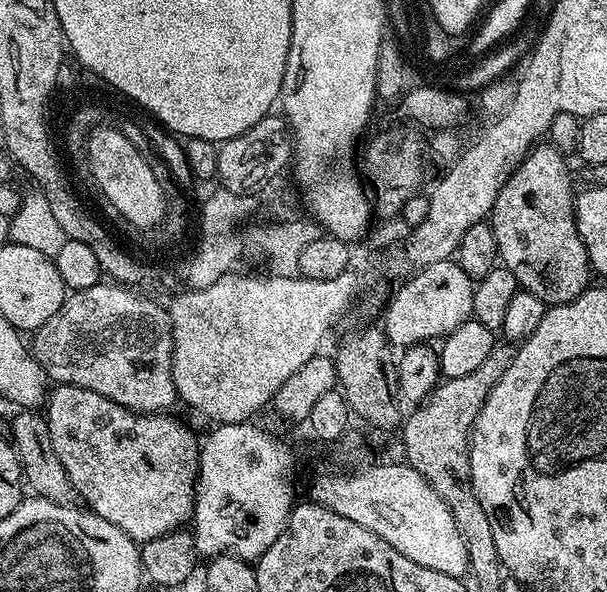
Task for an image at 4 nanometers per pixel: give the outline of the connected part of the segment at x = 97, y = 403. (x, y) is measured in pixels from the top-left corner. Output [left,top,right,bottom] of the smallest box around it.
[44,384,199,542]

